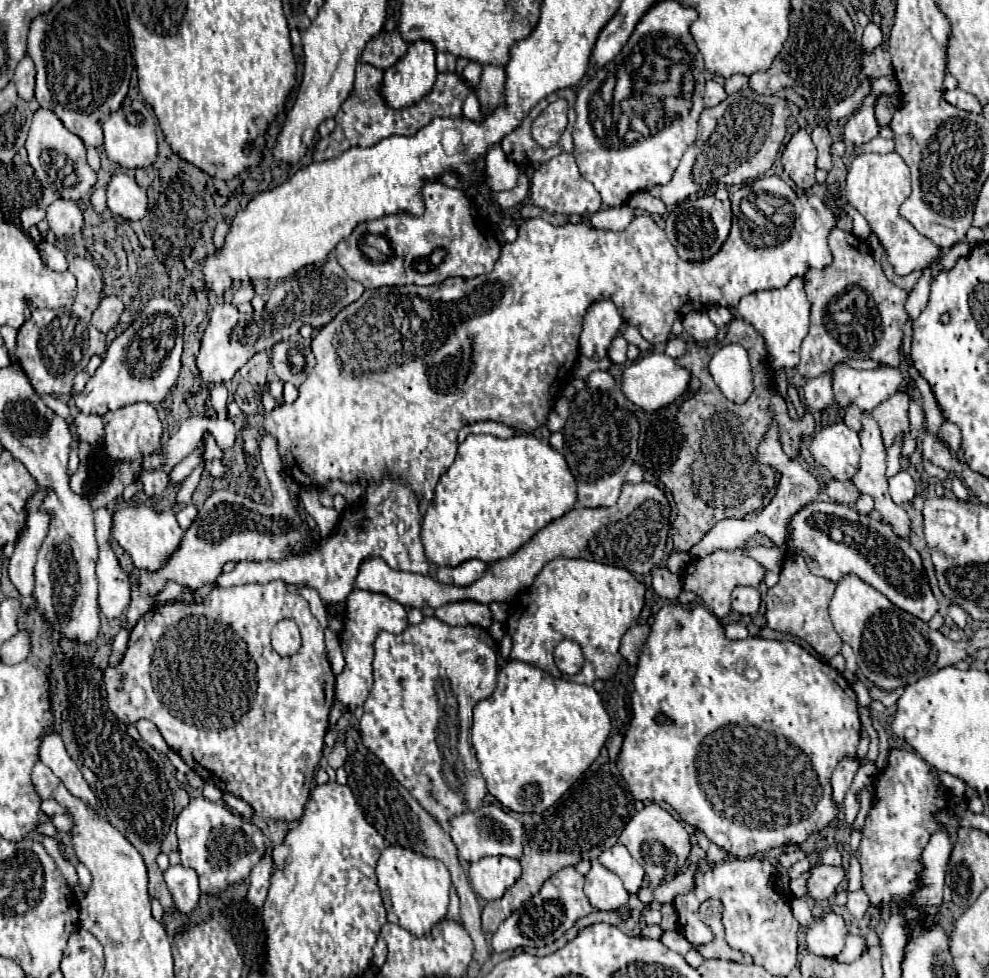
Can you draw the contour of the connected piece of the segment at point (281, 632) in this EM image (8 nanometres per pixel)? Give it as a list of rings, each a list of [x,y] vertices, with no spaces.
[[[284,618],[271,631],[271,644],[280,656],[291,656],[301,646],[301,634],[292,618]]]

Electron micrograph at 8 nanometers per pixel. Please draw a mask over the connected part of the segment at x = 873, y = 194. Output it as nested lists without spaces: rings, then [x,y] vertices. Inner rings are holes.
[[[870,152],[854,158],[846,180],[846,200],[866,218],[870,230],[880,238],[882,246],[888,252],[888,260],[898,276],[906,276],[914,270],[924,270],[932,266],[942,254],[940,246],[936,246],[926,236],[918,234],[910,222],[904,222],[900,218],[898,208],[908,198],[908,194],[910,194],[910,170],[898,152],[890,154]]]

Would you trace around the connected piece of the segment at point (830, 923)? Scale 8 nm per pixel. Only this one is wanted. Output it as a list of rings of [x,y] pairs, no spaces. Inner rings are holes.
[[[828,912],[806,928],[806,948],[816,956],[838,956],[844,948],[846,932],[842,916]]]

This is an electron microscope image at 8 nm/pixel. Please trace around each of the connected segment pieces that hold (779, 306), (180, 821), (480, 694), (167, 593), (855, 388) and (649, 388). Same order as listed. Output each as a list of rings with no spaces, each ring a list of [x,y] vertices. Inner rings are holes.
[[[792,278],[788,286],[778,290],[760,290],[744,296],[738,304],[738,312],[764,338],[768,362],[774,370],[790,370],[798,364],[800,344],[808,334],[808,318],[810,318],[810,302],[804,294],[802,278]]]
[[[204,796],[192,798],[190,804],[176,818],[176,824],[182,864],[196,870],[200,878],[200,890],[206,894],[224,890],[224,886],[232,882],[246,880],[252,866],[260,860],[260,854],[264,854],[266,850],[264,834],[258,826],[230,812],[226,804],[210,802]]]
[[[432,616],[416,626],[408,626],[400,634],[380,632],[374,642],[374,686],[358,722],[362,742],[440,824],[448,824],[458,814],[478,810],[486,796],[486,782],[468,742],[468,732],[472,708],[492,694],[496,674],[498,642],[480,626],[448,626]]]
[[[168,582],[168,586],[160,592],[158,602],[168,602],[168,600],[190,600],[192,590],[184,590],[182,586],[176,586],[176,582]]]
[[[836,364],[832,384],[840,412],[844,412],[844,408],[852,402],[862,410],[872,410],[892,394],[908,390],[902,372],[892,366],[880,366],[876,370],[854,370],[844,364]]]
[[[644,352],[638,360],[624,366],[618,380],[620,380],[622,394],[634,406],[638,406],[638,408],[642,408],[646,412],[654,412],[654,410],[658,410],[662,406],[672,404],[676,398],[680,398],[684,394],[684,390],[688,388],[690,372],[676,366],[676,362],[670,356],[666,356],[664,352]]]

